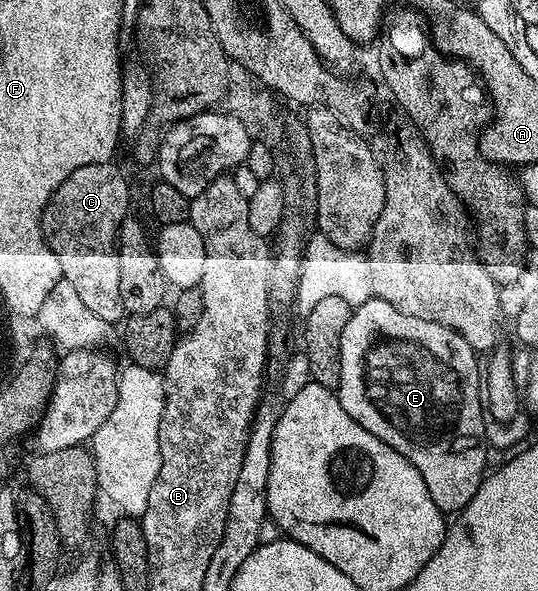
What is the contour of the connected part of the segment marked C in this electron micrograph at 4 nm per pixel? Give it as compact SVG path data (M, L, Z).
M107 162L83 165L83 169L75 169L75 173L71 173L71 177L67 177L67 181L63 181L63 185L59 185L59 189L55 189L55 193L49 198L49 204L41 215L41 234L55 253L55 257L59 257L63 278L75 285L79 297L83 299L87 308L103 321L117 325L127 315L123 297L119 297L117 230L125 220L125 216L130 214L131 207L129 207L129 183L121 176L120 169L113 166L112 162Z

